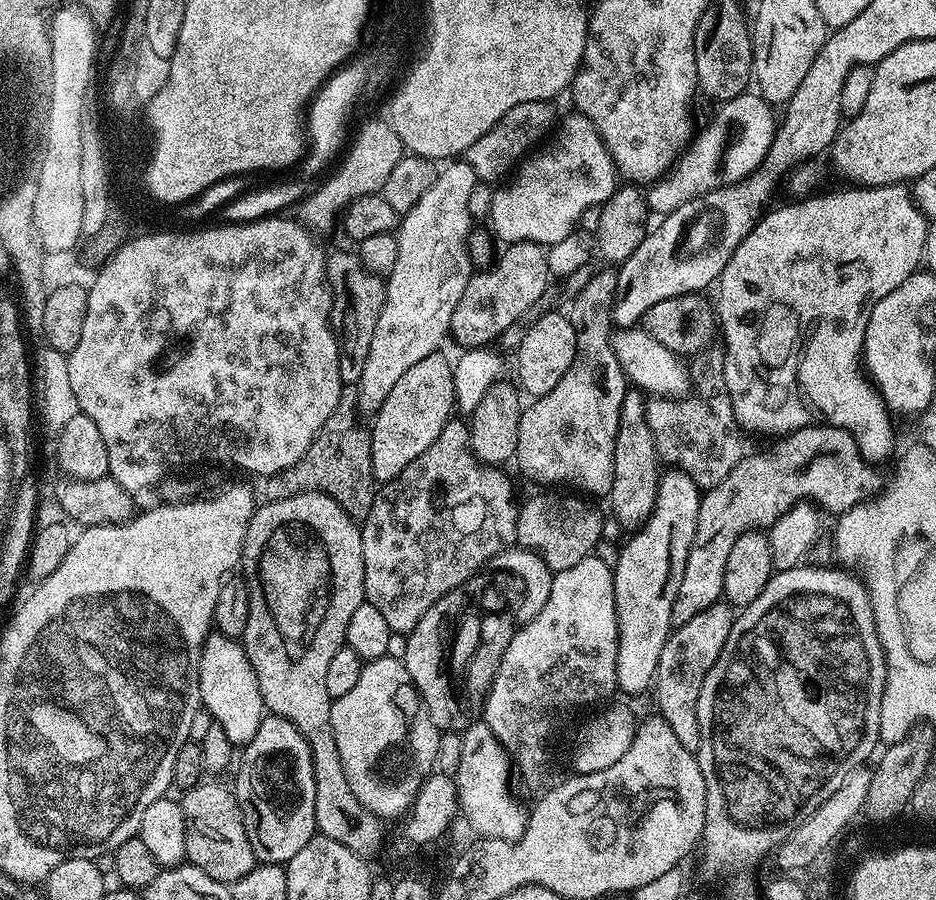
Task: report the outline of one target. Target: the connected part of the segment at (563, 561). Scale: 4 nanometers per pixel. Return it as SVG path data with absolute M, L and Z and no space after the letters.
M576 494L568 495L572 496L534 496L525 504L523 501L516 514L516 544L540 555L553 573L570 570L570 566L578 566L582 558L593 555L604 534L605 517L600 516L599 510L594 505L587 504L592 502Z

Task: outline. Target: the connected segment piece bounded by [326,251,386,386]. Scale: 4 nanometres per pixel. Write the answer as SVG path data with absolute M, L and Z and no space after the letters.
M336 252L327 257L326 274L329 281L344 280L344 292L348 295L348 304L337 303L334 308L338 317L338 339L342 357L342 380L345 385L355 386L360 383L362 366L366 362L366 354L370 350L370 338L374 334L374 326L378 322L378 314L386 302L385 277L373 274L359 255L352 252Z

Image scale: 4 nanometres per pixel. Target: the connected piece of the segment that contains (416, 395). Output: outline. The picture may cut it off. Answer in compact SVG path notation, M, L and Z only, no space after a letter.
M435 352L422 362L410 366L402 378L386 394L386 402L374 413L371 421L370 431L372 434L372 465L377 481L387 482L393 480L422 450L442 434L442 430L447 426L448 421L453 419L456 408L456 387L454 386L453 361L447 360L444 354Z

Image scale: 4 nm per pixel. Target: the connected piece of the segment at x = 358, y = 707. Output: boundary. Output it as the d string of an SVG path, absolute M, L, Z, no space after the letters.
M389 654L367 661L362 674L358 674L358 686L335 697L330 710L330 726L334 742L338 746L338 754L342 758L342 770L346 770L346 782L350 782L354 798L358 798L358 802L362 802L366 810L370 810L384 822L389 822L395 816L403 817L411 808L425 778L433 775L437 767L436 755L441 733L434 726L420 691L412 685L403 659L396 657L395 660L394 656Z

